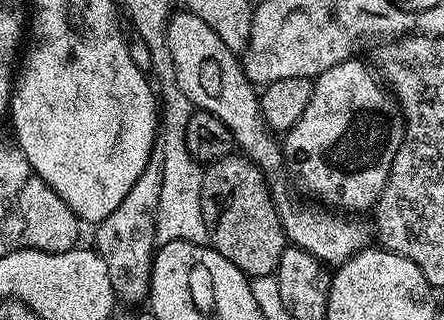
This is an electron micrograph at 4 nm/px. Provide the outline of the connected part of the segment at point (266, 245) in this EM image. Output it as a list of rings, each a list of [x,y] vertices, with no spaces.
[[[230,156],[208,163],[201,175],[201,207],[209,233],[208,245],[227,260],[231,260],[231,264],[235,264],[235,268],[242,270],[250,279],[267,276],[276,271],[279,256],[283,256],[287,245],[285,229],[267,176],[252,160],[244,156]]]

